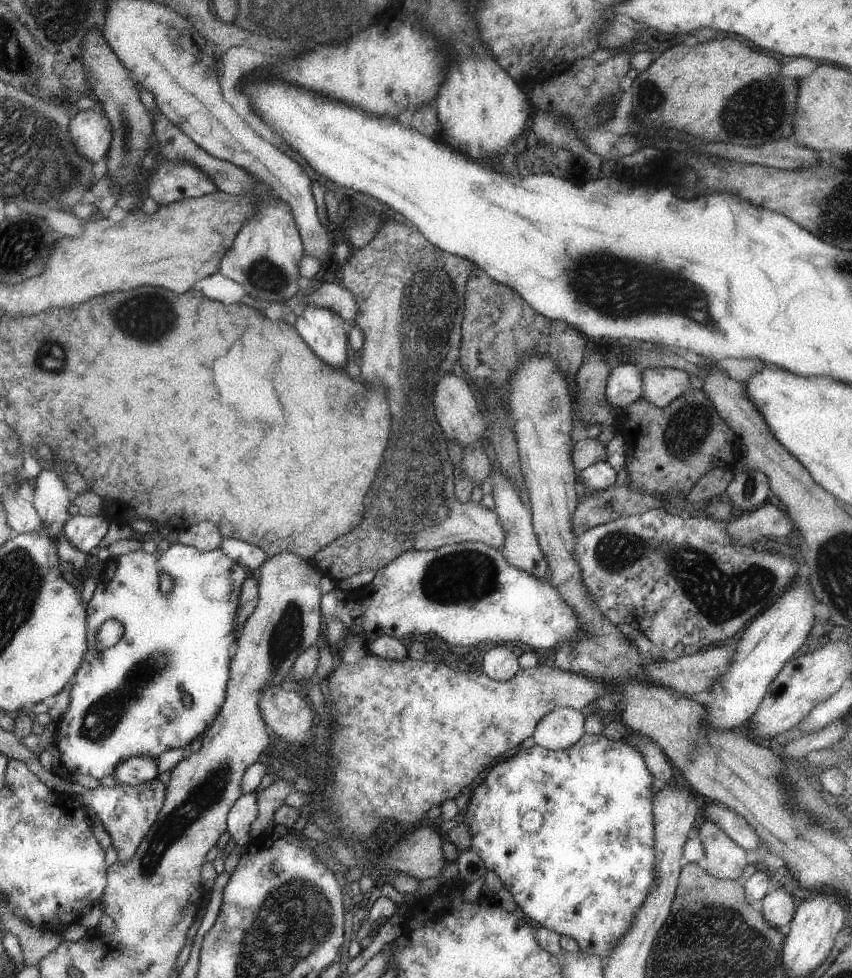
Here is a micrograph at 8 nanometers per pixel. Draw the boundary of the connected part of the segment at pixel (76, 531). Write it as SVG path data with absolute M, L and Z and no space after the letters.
M80 513L71 517L64 526L66 537L86 553L99 546L101 540L107 536L107 532L109 522L106 522L101 515L89 517Z

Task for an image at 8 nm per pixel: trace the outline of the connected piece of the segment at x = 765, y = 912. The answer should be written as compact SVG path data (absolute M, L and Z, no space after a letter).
M782 888L767 892L757 907L769 926L784 930L794 915L795 903Z

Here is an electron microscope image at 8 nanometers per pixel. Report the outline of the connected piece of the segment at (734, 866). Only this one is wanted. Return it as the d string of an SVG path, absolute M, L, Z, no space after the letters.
M707 818L697 826L697 836L704 852L699 865L707 874L718 879L737 879L749 863L746 850Z

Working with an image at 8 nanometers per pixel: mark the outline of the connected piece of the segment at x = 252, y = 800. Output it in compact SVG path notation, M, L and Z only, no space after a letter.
M245 792L233 802L227 813L227 832L242 849L249 844L248 830L256 817L256 792Z

